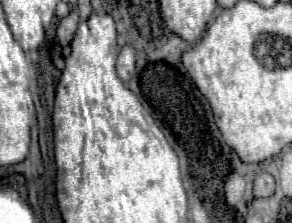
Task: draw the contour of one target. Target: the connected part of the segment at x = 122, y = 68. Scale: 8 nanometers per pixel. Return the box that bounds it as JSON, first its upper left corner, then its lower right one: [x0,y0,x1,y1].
[116,45,136,83]

